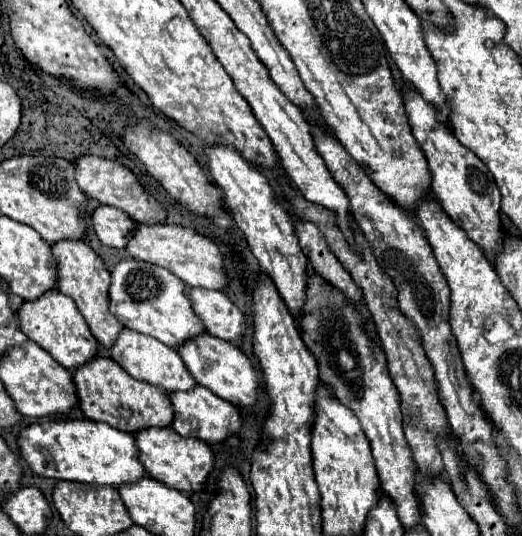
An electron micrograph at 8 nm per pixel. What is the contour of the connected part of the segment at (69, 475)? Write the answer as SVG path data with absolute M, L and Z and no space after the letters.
M47 420L33 424L21 432L19 448L35 474L55 480L121 488L125 484L135 484L145 476L145 468L141 468L141 460L137 460L133 434L115 430L103 422Z

